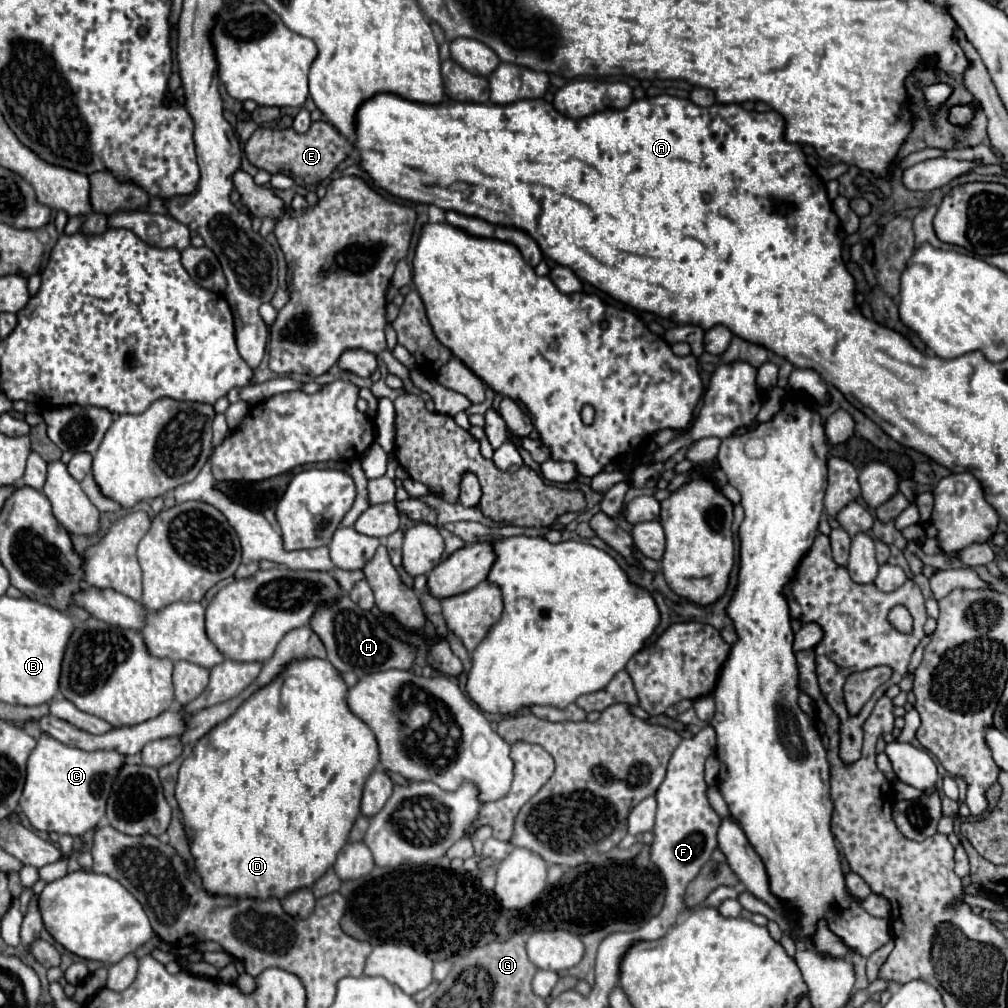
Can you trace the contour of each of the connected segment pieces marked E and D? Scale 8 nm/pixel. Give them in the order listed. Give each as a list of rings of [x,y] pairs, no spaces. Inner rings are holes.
[[[324,120],[312,122],[310,130],[304,134],[294,132],[292,128],[286,130],[270,130],[270,128],[258,128],[250,140],[244,146],[244,154],[250,164],[256,168],[264,168],[270,174],[286,172],[292,178],[300,178],[306,184],[318,184],[336,170],[336,166],[350,154],[352,142],[346,140],[334,126],[330,126]]]
[[[308,658],[290,662],[284,672],[268,686],[260,688],[252,694],[228,720],[214,726],[206,736],[198,740],[192,754],[182,762],[176,782],[176,800],[182,810],[182,822],[186,830],[186,838],[190,842],[190,852],[194,856],[196,872],[202,878],[202,888],[208,894],[222,894],[232,898],[278,898],[282,900],[286,894],[300,890],[302,886],[310,888],[336,860],[336,854],[348,842],[348,834],[354,826],[354,820],[360,814],[362,788],[372,770],[378,766],[378,744],[372,730],[358,720],[346,706],[346,690],[348,686],[338,676],[338,670],[328,660]]]

